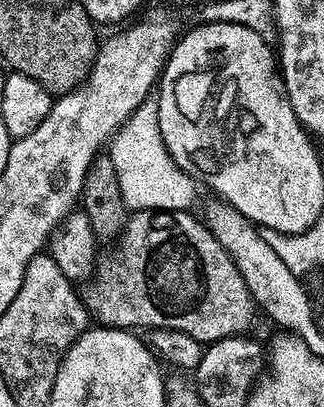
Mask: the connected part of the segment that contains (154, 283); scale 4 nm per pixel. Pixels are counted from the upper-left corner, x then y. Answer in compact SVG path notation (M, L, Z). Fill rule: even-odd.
M136 210L129 215L124 230L119 235L118 246L120 249L116 252L116 257L112 260L109 268L101 267L95 273L94 279L87 285L88 290L84 290L82 299L84 305L88 308L89 313L93 317L96 316L101 325L109 328L122 328L125 330L151 330L153 328L165 328L166 330L174 330L182 334L190 334L190 338L199 340L201 344L207 346L213 344L215 340L225 340L227 336L244 336L247 328L251 326L252 319L258 316L256 304L252 301L250 290L246 286L246 282L242 278L242 274L238 270L238 266L234 266L234 262L230 258L230 254L226 254L226 250L218 242L218 238L214 238L214 234L210 234L208 225L196 220L192 217L191 211L183 212L153 212L151 210Z

